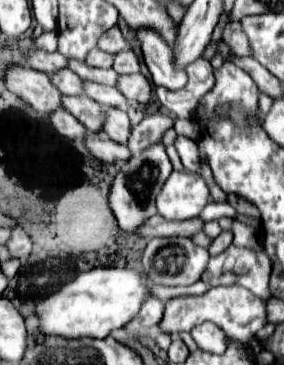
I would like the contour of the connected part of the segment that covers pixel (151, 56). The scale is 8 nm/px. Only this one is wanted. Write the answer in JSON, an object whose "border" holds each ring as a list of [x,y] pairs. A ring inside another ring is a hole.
{"border":[[[152,29],[138,31],[138,39],[142,43],[144,61],[152,73],[154,85],[162,85],[170,91],[182,89],[188,83],[188,75],[184,69],[174,69],[174,53],[164,39]]]}

